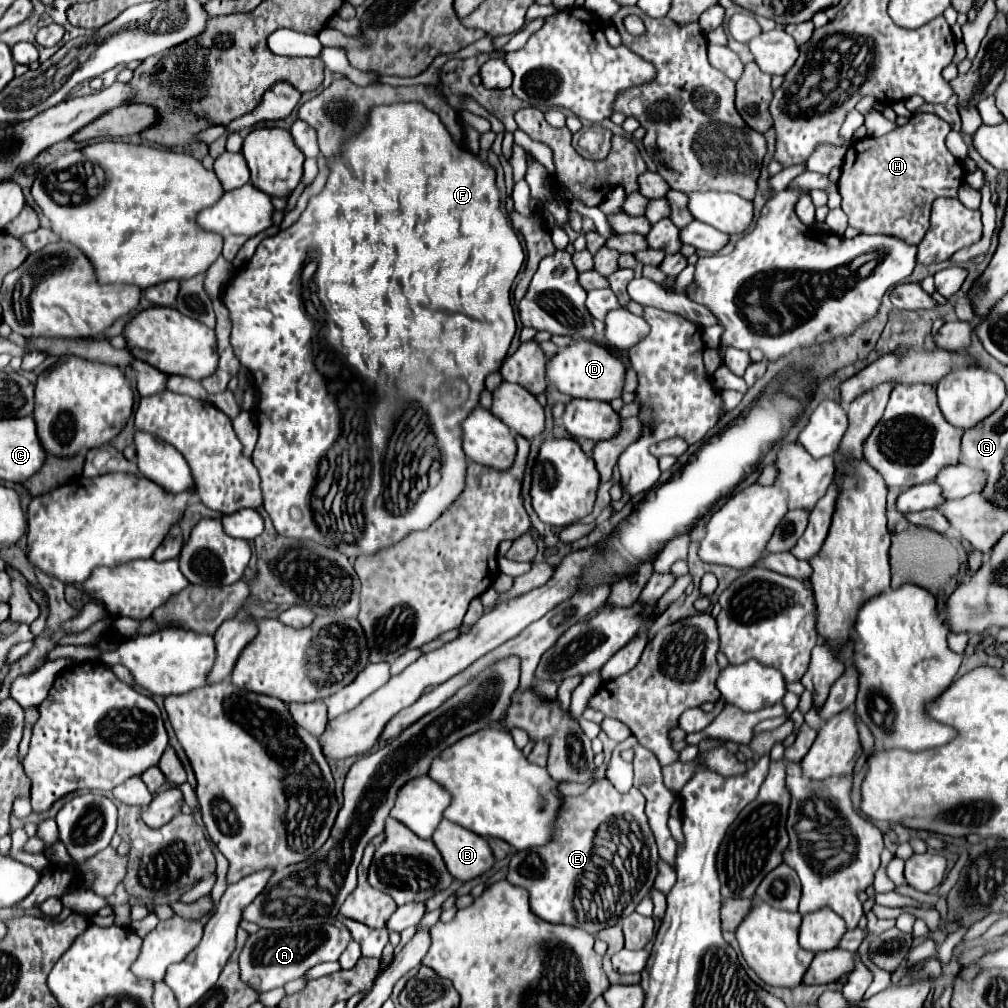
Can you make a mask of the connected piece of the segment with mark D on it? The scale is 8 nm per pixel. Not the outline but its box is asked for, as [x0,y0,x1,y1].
[546,340,624,402]

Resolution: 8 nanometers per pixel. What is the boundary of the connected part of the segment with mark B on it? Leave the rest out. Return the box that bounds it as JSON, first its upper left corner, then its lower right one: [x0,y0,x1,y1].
[432,818,496,882]

